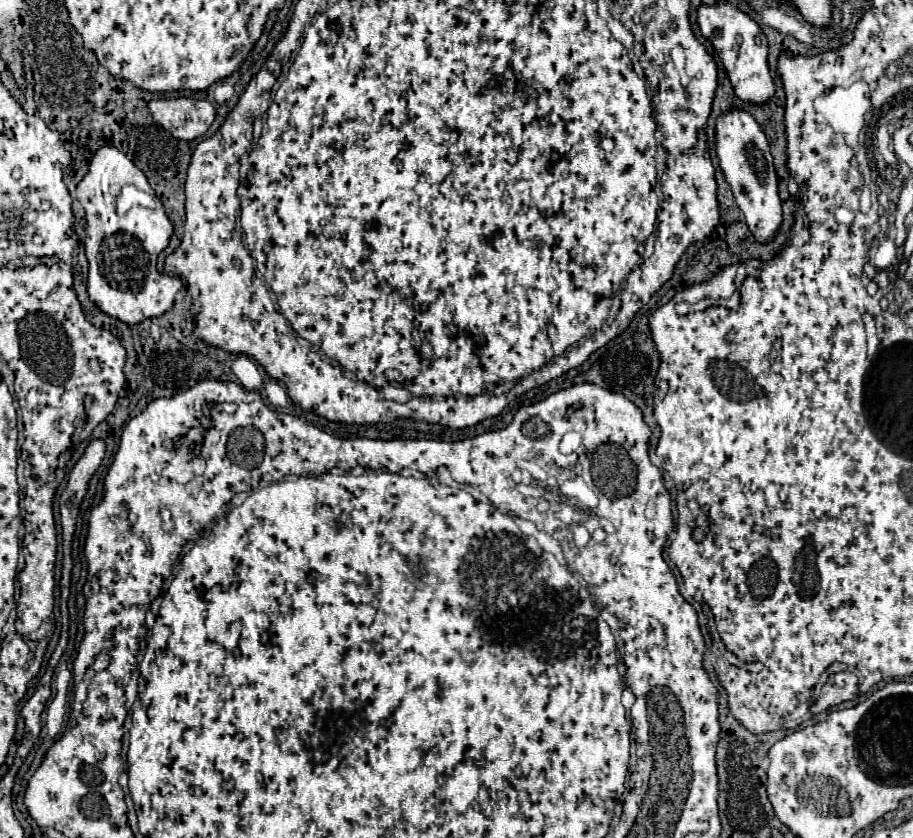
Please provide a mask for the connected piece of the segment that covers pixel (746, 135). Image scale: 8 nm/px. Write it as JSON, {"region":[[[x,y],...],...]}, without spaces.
{"region":[[[730,108],[716,120],[716,154],[720,160],[720,168],[736,198],[736,204],[744,212],[744,220],[750,232],[756,236],[758,242],[772,240],[778,226],[782,224],[778,178],[772,164],[768,140],[750,112]]]}

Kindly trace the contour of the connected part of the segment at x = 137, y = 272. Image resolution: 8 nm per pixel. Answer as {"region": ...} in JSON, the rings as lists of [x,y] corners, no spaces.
{"region":[[[114,146],[100,148],[90,160],[88,174],[78,184],[76,198],[86,210],[86,258],[90,262],[88,296],[108,316],[124,324],[138,324],[146,318],[168,312],[174,296],[182,288],[180,278],[164,276],[156,270],[158,254],[168,246],[174,232],[164,206],[158,202],[154,210],[128,210],[124,216],[116,214],[116,196],[122,186],[134,184],[136,188],[154,192],[146,176],[128,160],[128,156]]]}

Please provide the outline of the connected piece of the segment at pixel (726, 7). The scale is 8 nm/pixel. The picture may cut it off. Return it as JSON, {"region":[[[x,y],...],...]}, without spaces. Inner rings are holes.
{"region":[[[728,2],[702,4],[698,8],[698,24],[704,38],[712,42],[716,54],[720,56],[736,96],[754,104],[768,102],[768,98],[774,96],[774,80],[768,70],[768,42],[760,26],[748,14]],[[738,36],[742,36],[742,42],[738,42]]]}

